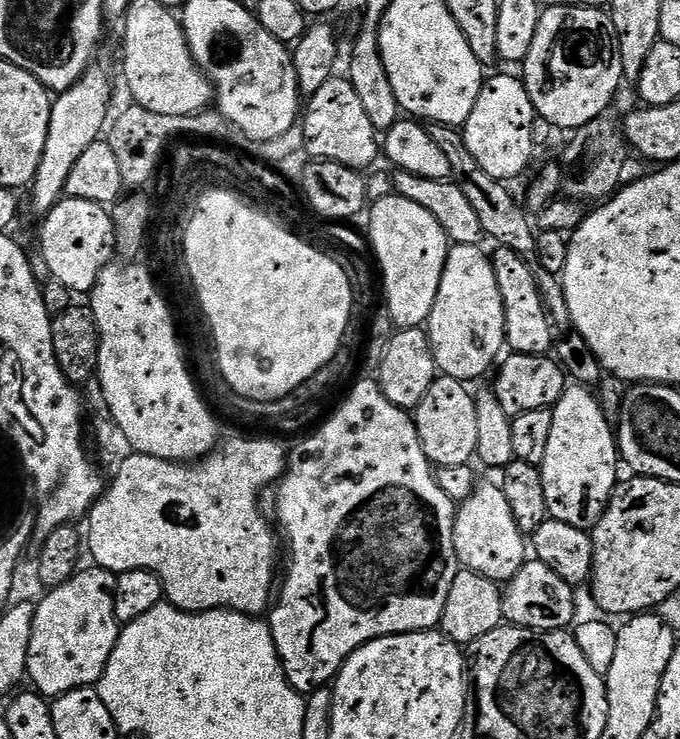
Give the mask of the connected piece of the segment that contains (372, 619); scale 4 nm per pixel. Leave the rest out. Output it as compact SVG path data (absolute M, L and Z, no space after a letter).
M363 379L358 381L352 389L351 387L347 389L348 400L341 399L335 411L315 431L295 441L297 444L287 453L288 467L275 489L277 490L277 521L275 520L275 523L278 528L278 523L280 523L279 531L281 533L284 531L288 535L288 548L292 551L292 561L288 564L284 585L281 588L279 585L278 595L266 619L268 629L272 631L274 646L278 650L278 658L282 662L286 678L292 689L301 694L331 685L336 675L340 673L341 666L350 658L350 654L354 654L354 650L358 650L363 644L369 644L371 640L377 640L383 636L427 632L435 629L442 618L442 610L446 610L446 597L450 595L450 586L462 570L460 559L454 550L454 522L457 505L453 504L450 498L446 498L446 490L438 486L434 466L426 458L426 450L422 450L415 419L405 409L394 406L394 402L390 402L390 398L382 394L379 383L375 379Z

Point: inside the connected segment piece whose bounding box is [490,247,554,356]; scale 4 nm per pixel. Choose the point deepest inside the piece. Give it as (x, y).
(528, 328)

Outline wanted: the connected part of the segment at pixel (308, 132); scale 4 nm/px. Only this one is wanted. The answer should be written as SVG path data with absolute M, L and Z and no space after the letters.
M333 74L326 82L322 82L322 87L313 96L307 97L306 107L302 112L302 125L305 130L304 147L307 155L310 154L309 157L329 160L357 170L368 170L375 165L372 163L376 160L376 152L378 156L378 133L374 126L370 126L370 118L366 115L354 86L343 75Z

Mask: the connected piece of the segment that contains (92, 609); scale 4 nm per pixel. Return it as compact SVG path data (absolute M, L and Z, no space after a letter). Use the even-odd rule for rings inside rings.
M88 566L88 569L77 571L75 575L72 575L68 581L62 582L56 588L45 591L44 597L38 600L36 604L36 613L33 618L33 630L30 633L29 644L29 658L27 668L27 679L32 679L31 687L35 691L39 692L41 696L45 698L55 698L66 694L70 690L78 690L79 688L91 688L99 685L102 674L106 670L106 666L110 662L110 654L114 654L114 646L118 642L120 637L120 630L122 625L118 622L118 618L114 614L114 586L116 585L116 576L113 573L107 572L105 568L98 568L95 566Z

